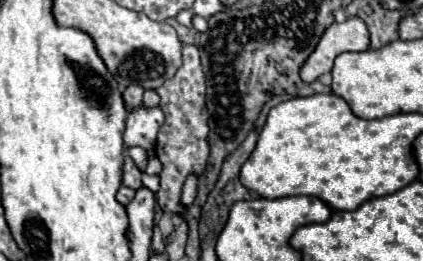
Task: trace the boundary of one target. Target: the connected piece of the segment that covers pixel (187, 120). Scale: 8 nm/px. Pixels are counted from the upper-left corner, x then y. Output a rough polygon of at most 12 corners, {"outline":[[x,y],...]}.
{"outline":[[199,50],[155,92],[165,124],[155,152],[163,212],[183,214],[185,178],[209,156]]}

